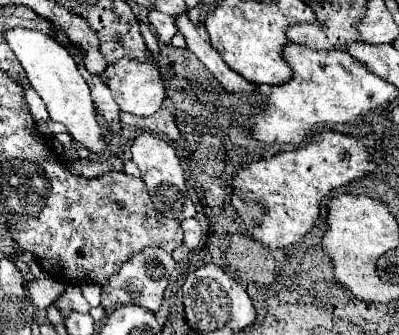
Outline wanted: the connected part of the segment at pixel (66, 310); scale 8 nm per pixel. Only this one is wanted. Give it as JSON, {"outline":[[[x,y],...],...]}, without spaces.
{"outline":[[[67,287],[67,291],[55,303],[59,305],[63,317],[67,317],[71,311],[83,311],[83,313],[87,313],[91,309],[89,303],[85,301],[85,297],[81,295],[79,287]]]}

